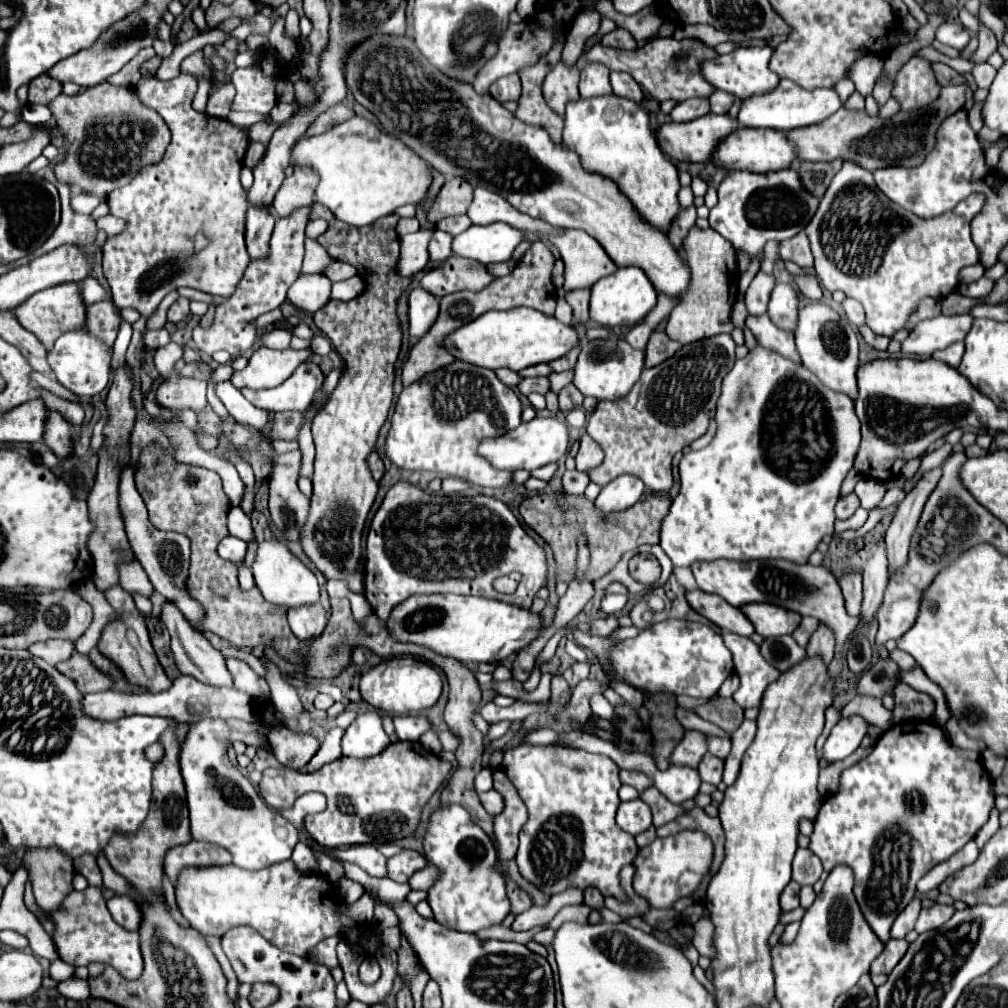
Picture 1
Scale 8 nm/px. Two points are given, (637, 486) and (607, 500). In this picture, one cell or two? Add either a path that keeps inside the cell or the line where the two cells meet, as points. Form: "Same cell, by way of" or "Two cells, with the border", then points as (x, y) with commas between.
Same cell, by way of (630, 493)

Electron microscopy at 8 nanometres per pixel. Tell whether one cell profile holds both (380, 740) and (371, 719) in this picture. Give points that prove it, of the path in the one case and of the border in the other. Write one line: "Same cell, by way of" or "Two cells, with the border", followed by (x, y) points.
Same cell, by way of (375, 730)

